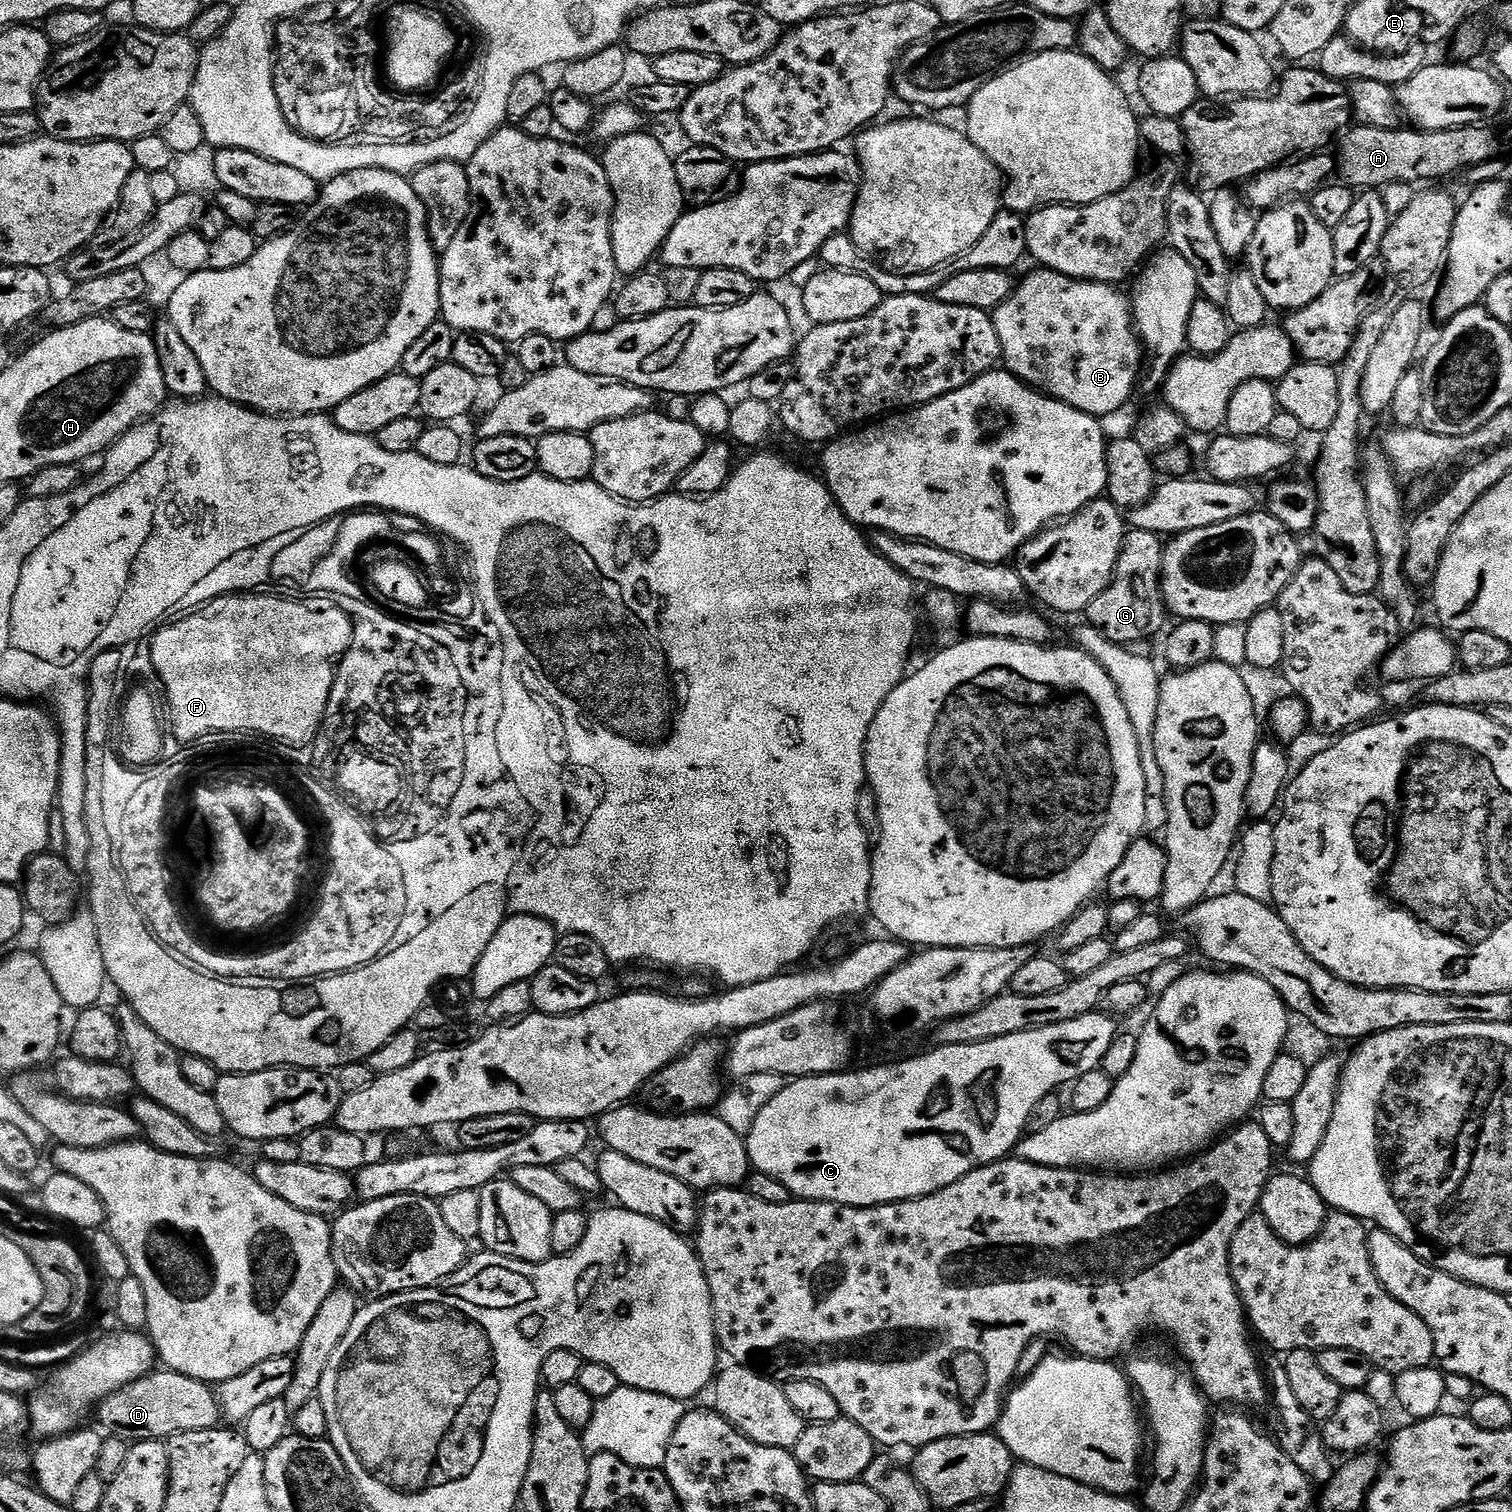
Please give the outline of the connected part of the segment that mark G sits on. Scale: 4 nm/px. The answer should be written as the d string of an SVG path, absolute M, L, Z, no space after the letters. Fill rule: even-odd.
M1129 531L1124 538L1124 544L1120 547L1120 553L1116 555L1116 566L1112 570L1112 579L1108 581L1106 590L1090 602L1090 606L1083 612L1082 616L1087 627L1098 631L1111 643L1125 646L1136 646L1139 640L1152 636L1160 627L1163 629L1166 609L1160 595L1160 559L1164 553L1165 541L1155 536L1152 532Z

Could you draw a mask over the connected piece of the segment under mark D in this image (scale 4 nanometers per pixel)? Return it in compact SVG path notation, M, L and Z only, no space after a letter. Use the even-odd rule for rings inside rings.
M153 1370L147 1376L130 1382L125 1388L119 1388L96 1405L95 1416L95 1427L101 1437L125 1442L167 1442L171 1436L183 1432L197 1432L217 1427L221 1419L220 1408L216 1405L216 1395L209 1385L203 1384L201 1380L167 1370Z

